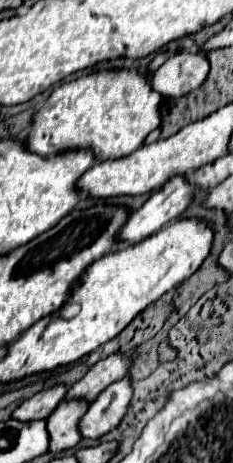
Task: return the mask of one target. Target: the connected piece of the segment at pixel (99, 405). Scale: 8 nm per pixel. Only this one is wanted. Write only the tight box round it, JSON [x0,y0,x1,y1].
[78,377,132,439]

